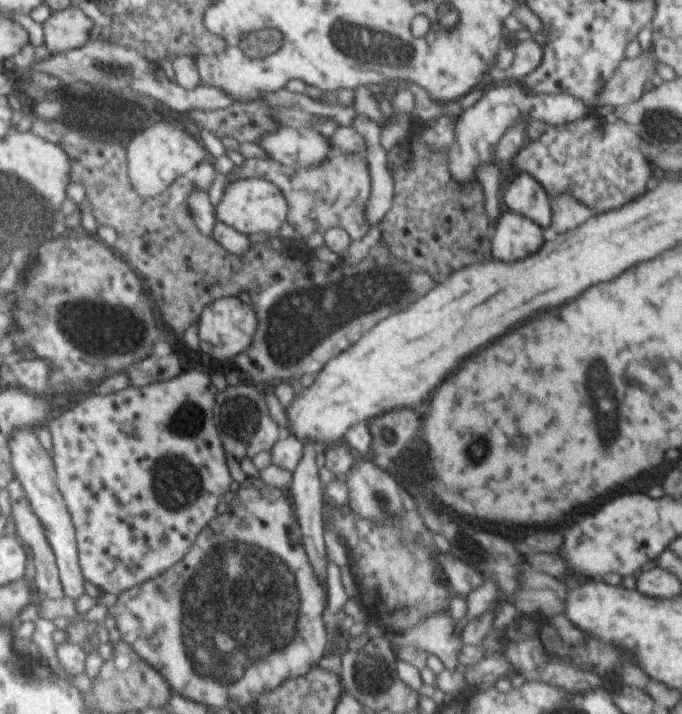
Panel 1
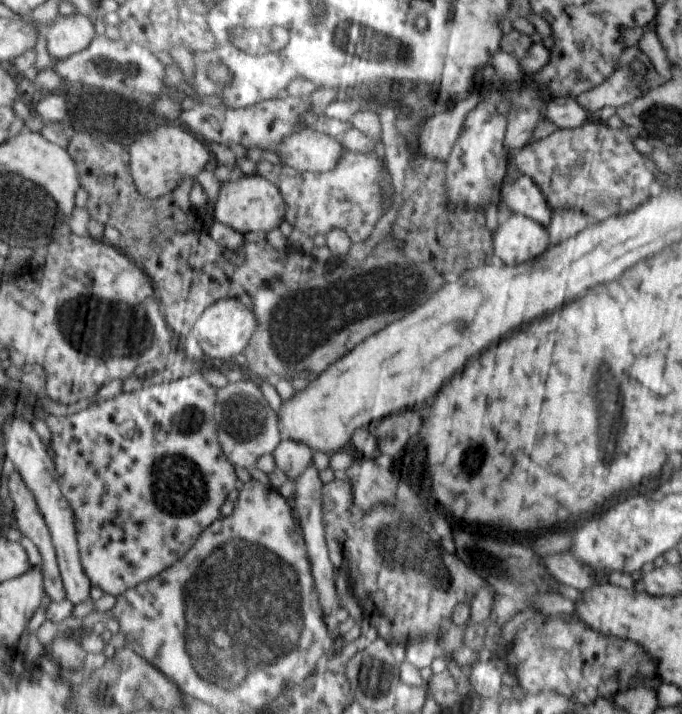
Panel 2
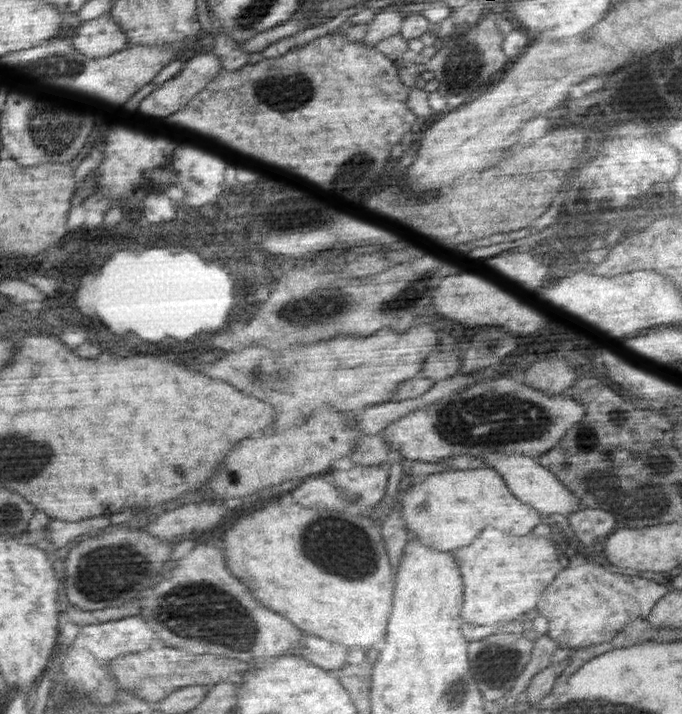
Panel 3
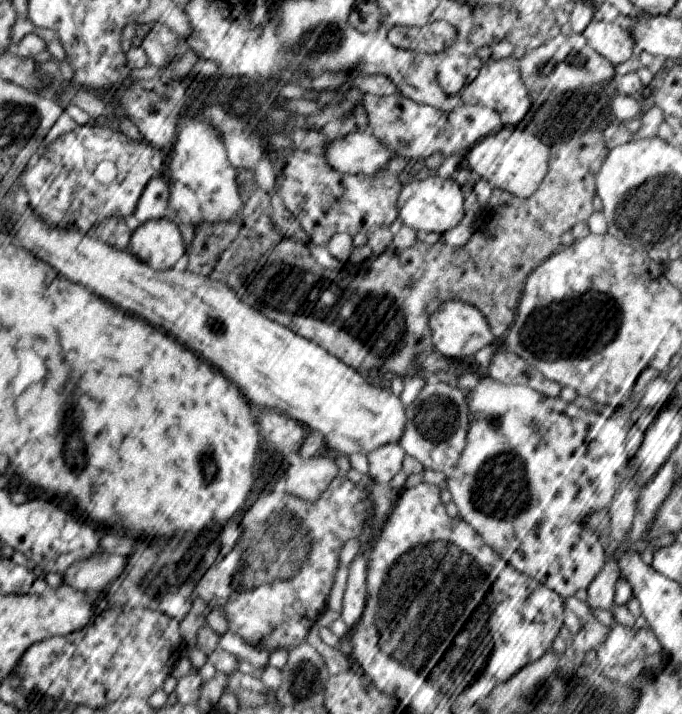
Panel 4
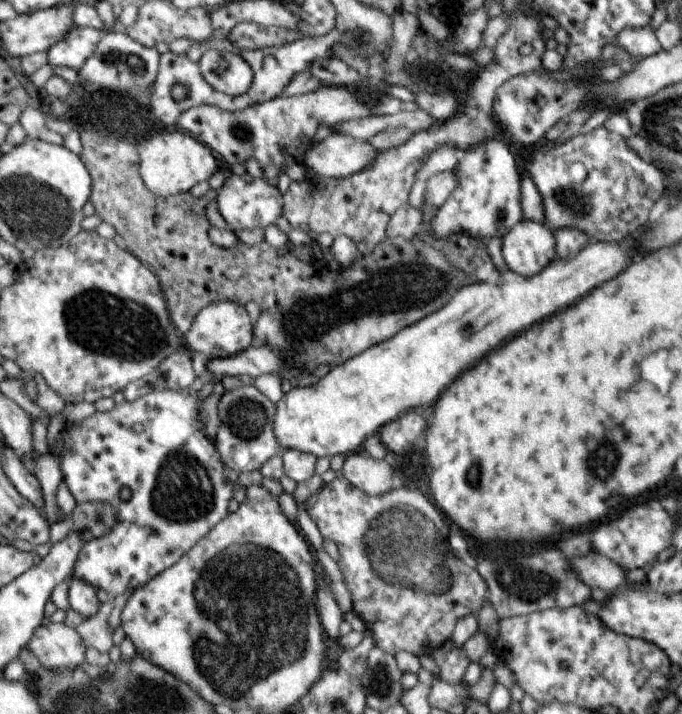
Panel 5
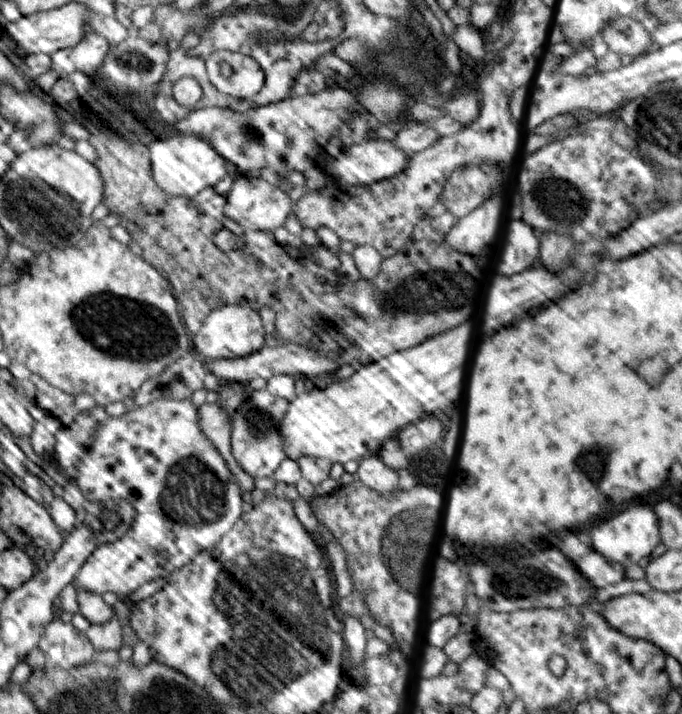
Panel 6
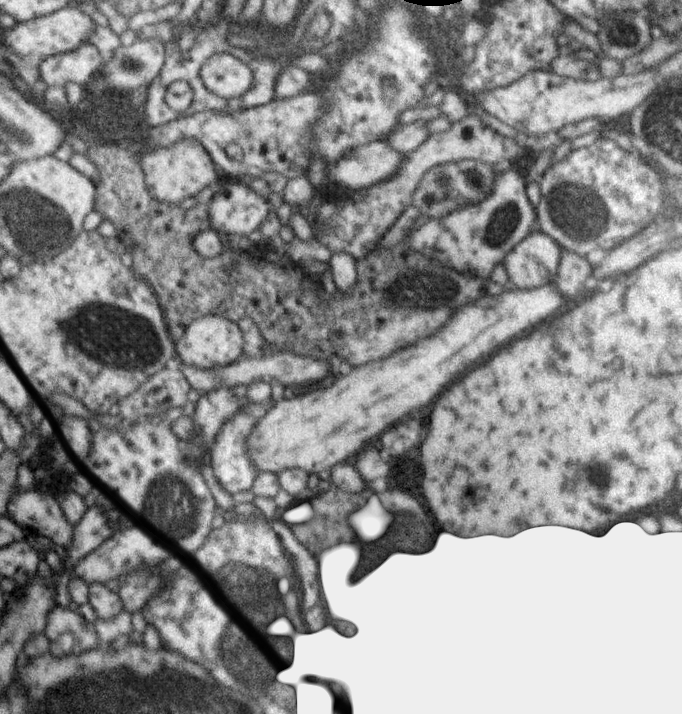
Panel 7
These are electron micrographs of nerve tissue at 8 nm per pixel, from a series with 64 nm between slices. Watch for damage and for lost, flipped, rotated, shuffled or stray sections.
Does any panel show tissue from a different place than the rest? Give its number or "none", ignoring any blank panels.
3

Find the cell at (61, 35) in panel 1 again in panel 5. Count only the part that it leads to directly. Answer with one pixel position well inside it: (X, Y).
(75, 53)

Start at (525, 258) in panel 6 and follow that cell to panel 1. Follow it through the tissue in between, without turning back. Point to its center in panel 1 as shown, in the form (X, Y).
(517, 237)

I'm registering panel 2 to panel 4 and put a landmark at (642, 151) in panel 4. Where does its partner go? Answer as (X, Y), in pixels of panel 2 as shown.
(39, 151)

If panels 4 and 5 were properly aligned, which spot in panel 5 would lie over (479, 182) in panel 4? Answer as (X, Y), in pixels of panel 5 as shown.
(202, 182)

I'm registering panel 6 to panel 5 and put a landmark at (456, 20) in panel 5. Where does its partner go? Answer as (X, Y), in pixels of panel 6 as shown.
(470, 23)

